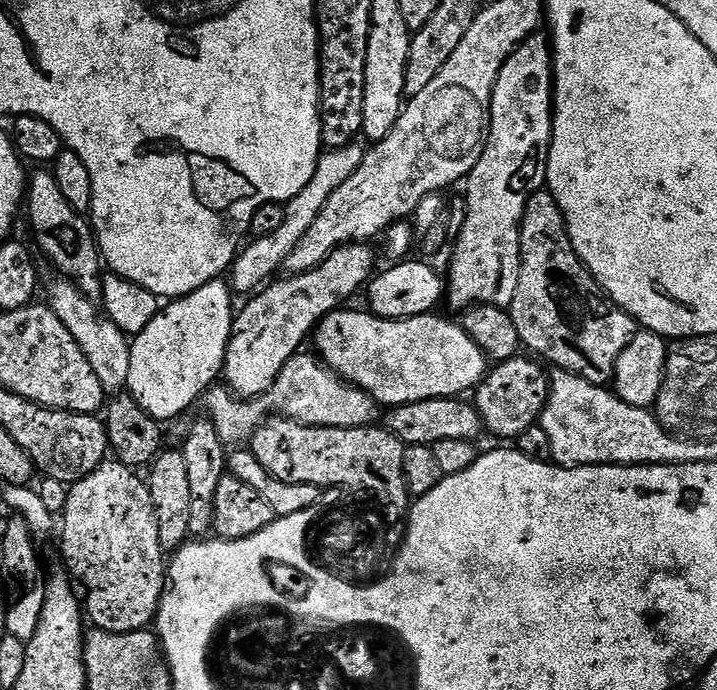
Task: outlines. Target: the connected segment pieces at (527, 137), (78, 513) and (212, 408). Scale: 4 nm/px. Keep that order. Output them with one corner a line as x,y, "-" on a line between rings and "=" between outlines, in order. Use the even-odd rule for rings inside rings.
533,34
514,50
514,54
510,54
506,58
506,62
502,66
502,70
498,70
498,80
494,82
494,90
492,91
492,105
490,106
490,126
488,127
488,141
484,147
482,158
478,158
478,166
474,166
474,170
466,177
466,185
468,184
468,192
466,191
466,199
468,209
466,210
465,225
462,226
460,235
455,237
452,252
452,265
446,271
446,300
452,303
459,310
467,310
477,304
493,304
499,308
511,309
514,302
514,290
518,290
518,274
520,273
520,223
524,217
526,210
526,202
536,192
541,191
545,187
548,179
548,151
552,145
552,110
554,107
554,85
552,82
552,45
547,35
=
115,458
105,459
103,464
98,465
94,471
86,478
82,478
77,484
71,485
67,489
68,501
64,504
64,529
60,532
60,548
64,551
64,560
67,571
71,573
77,581
84,583
84,588
88,591
88,600
86,596
86,616
89,621
93,620
95,627
102,632
142,632
145,631
155,621
156,613
160,610
160,599
163,598
166,591
166,553
160,547
158,542
158,522
156,521
156,511
152,495
148,489
147,483
140,480
133,469
127,468
=
304,355
291,356
270,390
262,396
241,398
227,386
213,386
204,393
203,415
211,420
225,445
240,446
251,441
252,435
273,414
309,424
311,428
366,428
377,423
376,415
382,408
370,393
343,380
315,355

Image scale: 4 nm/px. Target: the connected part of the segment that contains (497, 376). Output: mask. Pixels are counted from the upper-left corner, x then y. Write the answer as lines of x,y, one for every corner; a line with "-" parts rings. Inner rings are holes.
521,354
489,367
484,379
474,389
476,412
485,433
497,436
500,442
514,442
522,430
530,430
530,426
538,423
550,387
549,373
544,373
539,366
535,359

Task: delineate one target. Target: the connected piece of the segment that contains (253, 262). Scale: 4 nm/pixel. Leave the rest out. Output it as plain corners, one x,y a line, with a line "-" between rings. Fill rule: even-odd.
354,143
348,144
344,148
330,148
321,151
320,161
314,170
314,178
310,178
310,182
306,182
306,186
302,186
300,193
284,205
286,219
282,221
281,228
274,230
274,234
270,234
266,238
253,239
252,245
249,243
232,261
230,287
233,293
255,293
257,289
267,285
277,275
276,271
279,273
283,269
286,258
290,256
294,246
298,246
298,242
302,242
306,230
310,230
310,225
314,223
314,218
318,218
318,214
322,214
322,206
326,206
330,194
334,194
334,190
338,190
338,186
342,186
342,182
346,182
346,178
350,178
350,174
354,174
354,170
358,170
358,166
362,166
365,149
360,147
359,143

